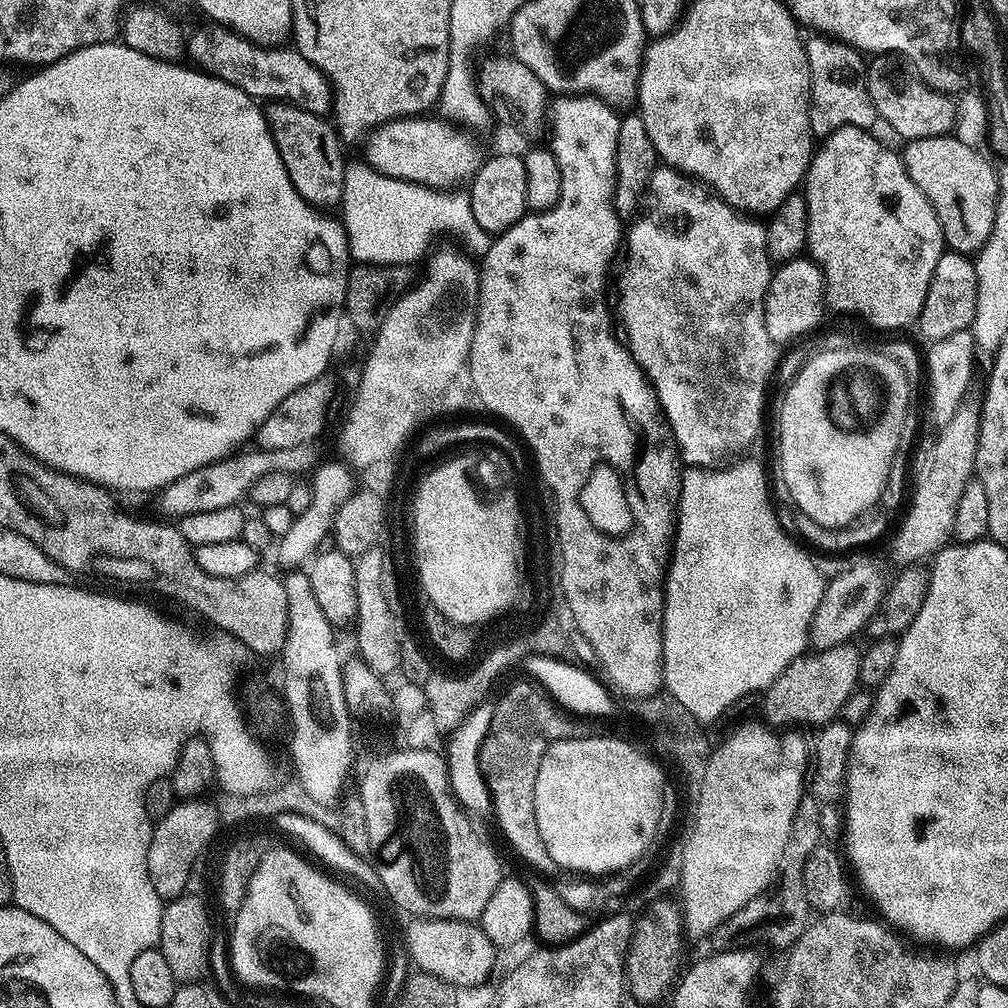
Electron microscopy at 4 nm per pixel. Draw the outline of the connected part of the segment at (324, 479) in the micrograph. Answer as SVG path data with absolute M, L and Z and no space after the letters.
M328 460L317 463L314 471L310 476L310 506L306 506L305 512L301 516L295 517L290 526L290 530L286 530L284 536L279 537L278 548L280 544L280 560L284 566L304 566L311 561L317 552L321 551L324 539L329 539L330 533L333 531L336 523L336 515L341 506L352 497L353 492L357 491L358 484L352 477L353 469L347 463L336 460Z

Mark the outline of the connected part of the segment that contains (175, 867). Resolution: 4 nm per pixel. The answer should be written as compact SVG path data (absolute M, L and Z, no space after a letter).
M186 798L177 801L176 805L153 825L150 846L147 848L147 872L150 874L151 885L154 886L161 901L170 901L187 891L186 886L190 880L192 868L218 828L218 810L204 799L206 798Z

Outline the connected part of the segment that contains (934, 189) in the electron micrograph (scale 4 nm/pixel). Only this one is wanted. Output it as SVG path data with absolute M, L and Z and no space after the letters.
M952 134L909 140L903 147L902 159L906 170L913 182L920 187L922 194L926 194L942 226L945 245L953 252L979 253L991 238L996 222L996 207L1000 202L1000 177L997 169L992 169L992 164L983 156L983 151L970 147L966 142L958 142Z

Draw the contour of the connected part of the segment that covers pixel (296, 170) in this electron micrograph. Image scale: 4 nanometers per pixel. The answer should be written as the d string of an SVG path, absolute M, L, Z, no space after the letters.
M269 103L266 115L268 129L278 146L282 166L286 166L290 182L294 182L294 190L317 210L330 210L326 208L335 204L337 207L346 195L346 172L344 176L345 149L335 127L325 117L315 116L292 104Z

